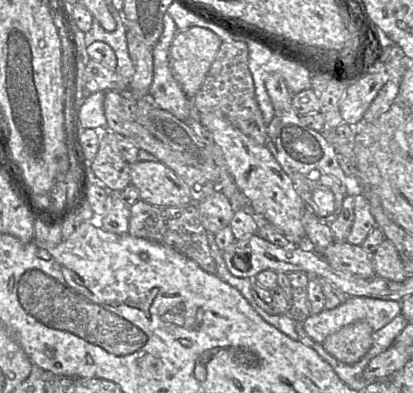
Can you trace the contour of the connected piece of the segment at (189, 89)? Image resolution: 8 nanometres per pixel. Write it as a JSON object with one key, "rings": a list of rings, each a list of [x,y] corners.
{"rings":[[[194,26],[180,30],[169,49],[169,67],[182,91],[194,98],[223,40],[212,30]]]}

